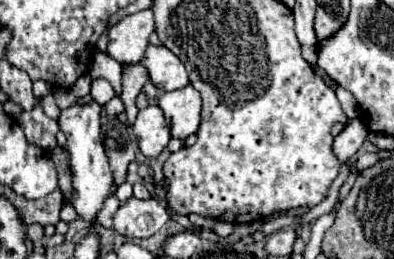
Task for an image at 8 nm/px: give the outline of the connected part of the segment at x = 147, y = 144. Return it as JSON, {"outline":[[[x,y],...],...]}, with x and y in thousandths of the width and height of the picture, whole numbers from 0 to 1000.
{"outline":[[[383,402],[363,425],[353,425],[348,463],[338,471],[338,517],[348,533],[353,579],[373,610],[398,610],[409,595],[409,579],[424,571],[424,548],[434,541],[429,486],[398,402]]]}

